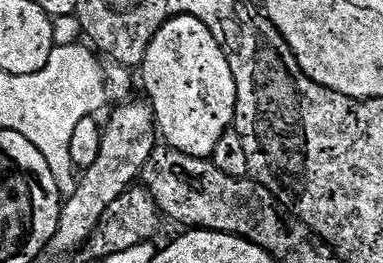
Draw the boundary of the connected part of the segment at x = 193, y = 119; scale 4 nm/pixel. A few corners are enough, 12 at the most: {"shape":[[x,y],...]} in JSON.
{"shape":[[174,16],[140,65],[159,137],[213,157],[236,82],[200,18]]}

